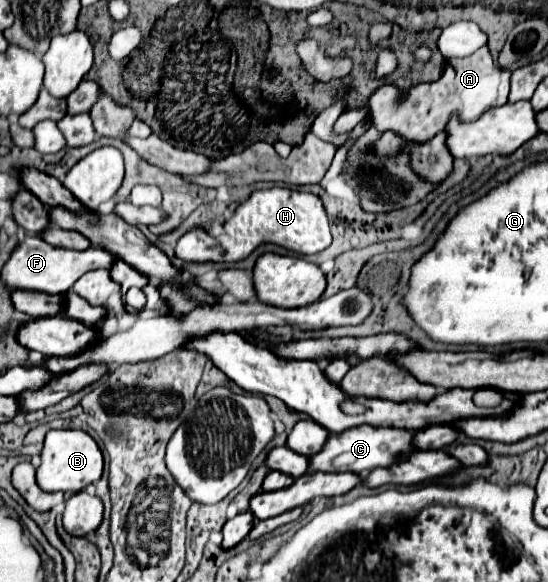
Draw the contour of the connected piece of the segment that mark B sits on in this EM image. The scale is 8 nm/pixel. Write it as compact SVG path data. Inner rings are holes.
M55 429L45 437L45 445L41 451L41 465L37 467L37 485L43 491L63 491L75 493L83 491L89 483L95 483L103 471L103 455L85 431L75 429Z

